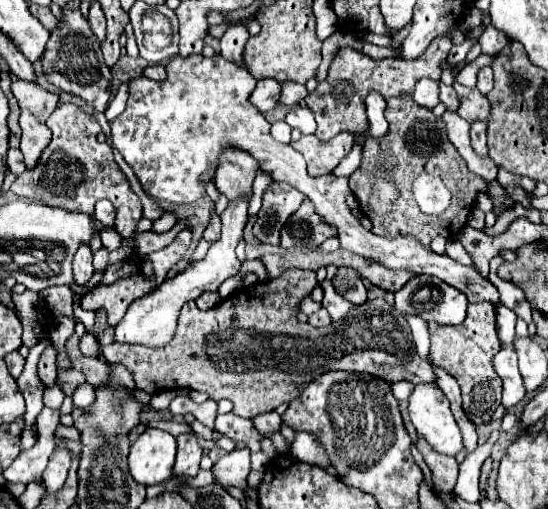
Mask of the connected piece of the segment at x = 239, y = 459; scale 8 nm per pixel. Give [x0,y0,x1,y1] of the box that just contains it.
[214,447,250,489]

